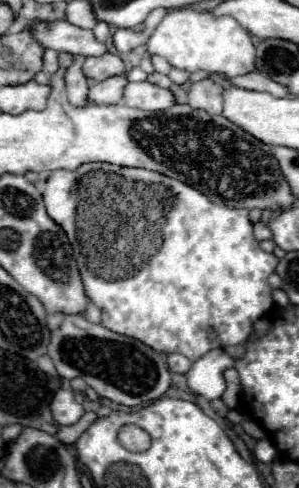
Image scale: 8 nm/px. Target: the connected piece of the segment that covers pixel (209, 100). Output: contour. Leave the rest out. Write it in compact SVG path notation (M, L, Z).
M201 79L189 87L189 105L193 109L203 109L209 115L221 115L223 109L223 87L211 79Z

